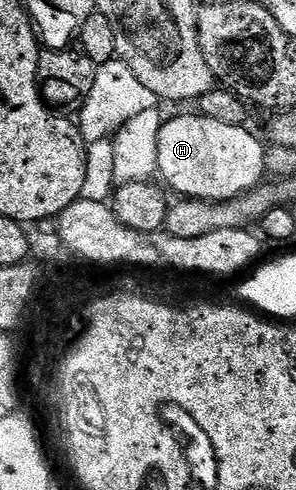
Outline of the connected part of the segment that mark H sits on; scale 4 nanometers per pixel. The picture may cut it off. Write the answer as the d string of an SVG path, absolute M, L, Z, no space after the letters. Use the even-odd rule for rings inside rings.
M200 112L193 113L194 114L182 114L179 118L167 117L160 128L160 140L158 141L158 174L160 178L163 178L161 181L165 183L171 191L174 189L175 192L178 193L178 196L182 198L199 198L205 202L227 202L229 198L247 194L253 186L257 186L259 182L263 181L265 174L262 173L266 170L266 150L258 143L256 135L249 134L249 132L246 131L247 127L245 125L233 126L232 124L220 124L220 120L205 118Z

